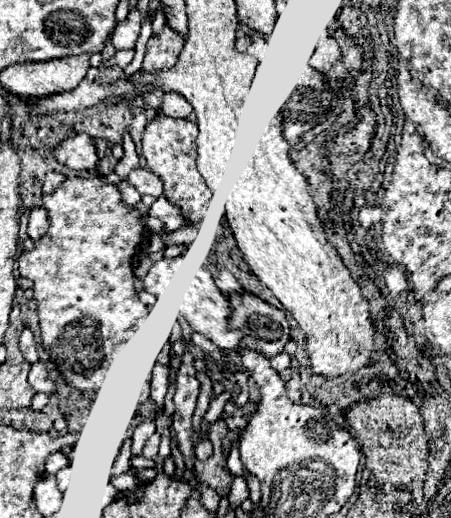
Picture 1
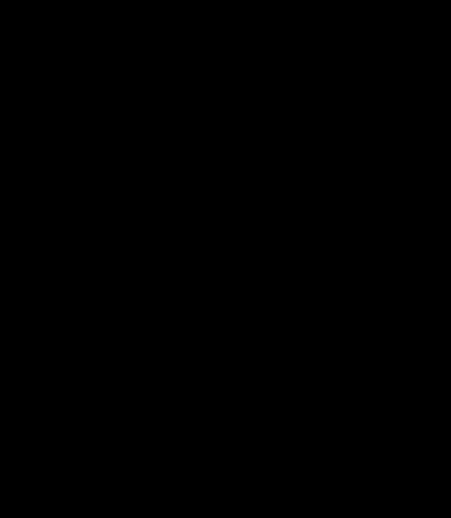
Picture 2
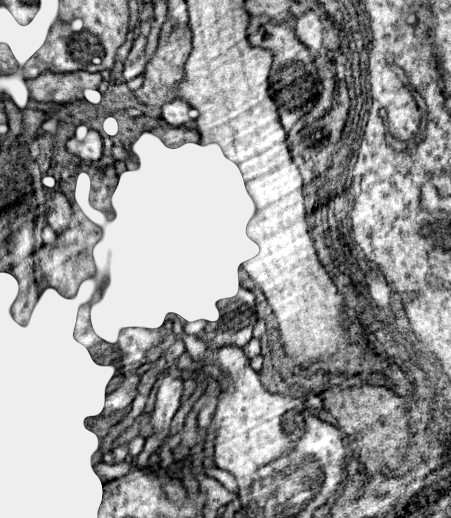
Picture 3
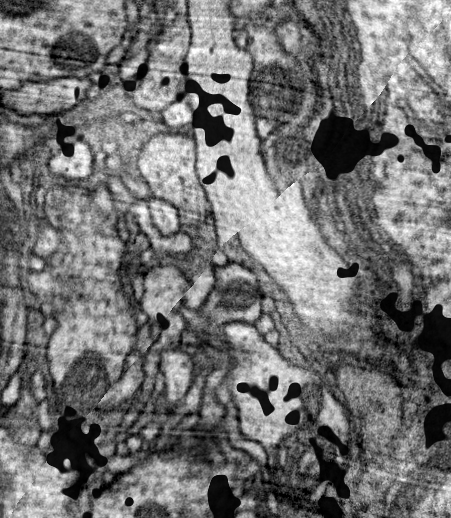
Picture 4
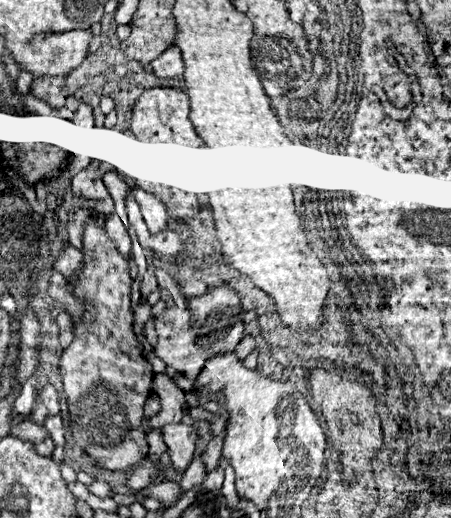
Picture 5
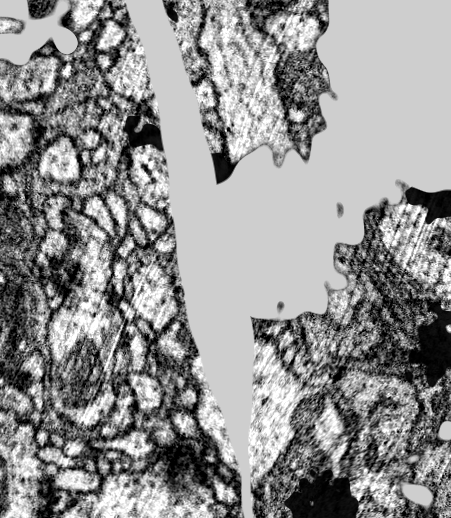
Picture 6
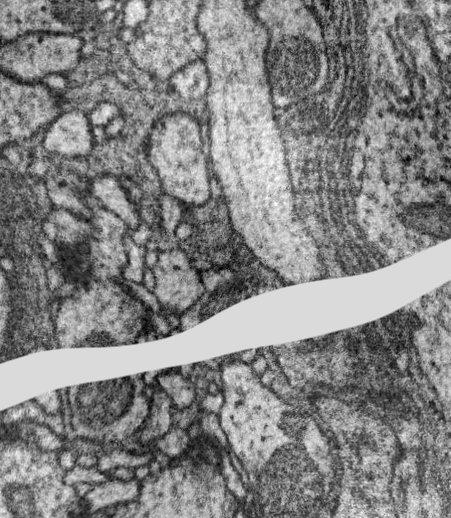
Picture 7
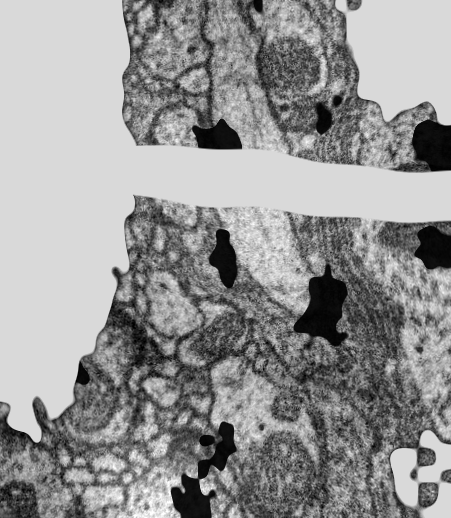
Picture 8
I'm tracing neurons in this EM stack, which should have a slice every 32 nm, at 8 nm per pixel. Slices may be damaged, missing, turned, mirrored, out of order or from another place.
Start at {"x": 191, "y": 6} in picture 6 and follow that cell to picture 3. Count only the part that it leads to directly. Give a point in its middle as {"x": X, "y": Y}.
{"x": 164, "y": 71}

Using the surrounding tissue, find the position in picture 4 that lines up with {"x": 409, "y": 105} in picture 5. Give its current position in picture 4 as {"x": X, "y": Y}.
{"x": 437, "y": 119}

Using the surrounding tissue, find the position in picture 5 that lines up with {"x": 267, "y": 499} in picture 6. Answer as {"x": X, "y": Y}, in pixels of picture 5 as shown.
{"x": 272, "y": 515}

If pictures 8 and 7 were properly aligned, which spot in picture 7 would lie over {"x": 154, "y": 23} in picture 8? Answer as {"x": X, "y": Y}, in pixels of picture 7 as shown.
{"x": 143, "y": 12}

